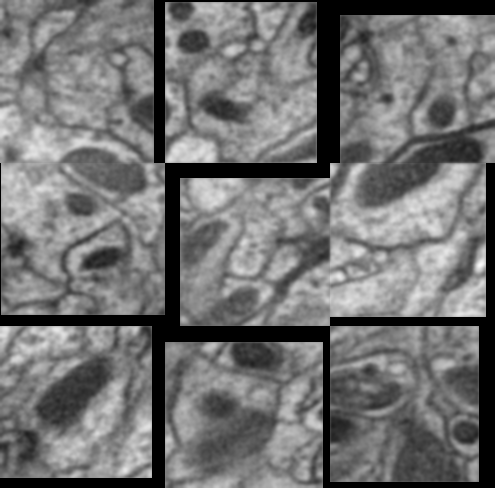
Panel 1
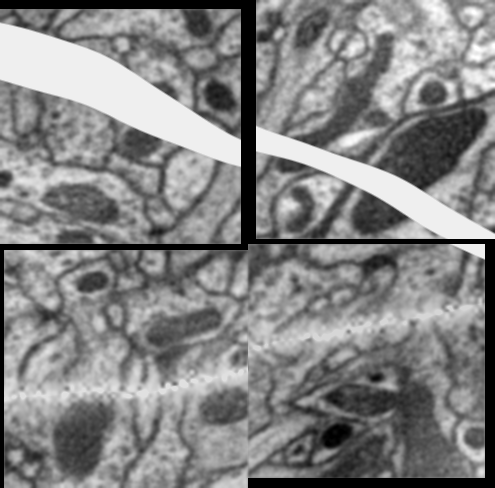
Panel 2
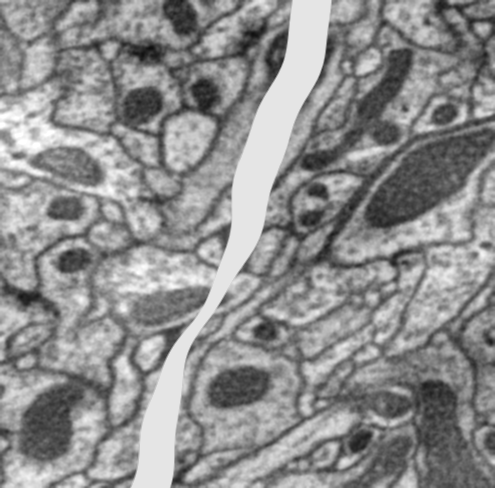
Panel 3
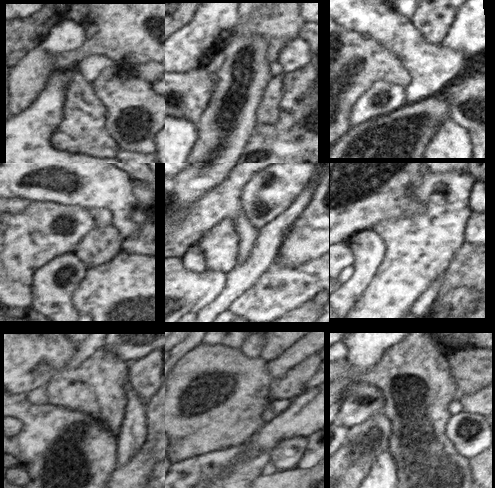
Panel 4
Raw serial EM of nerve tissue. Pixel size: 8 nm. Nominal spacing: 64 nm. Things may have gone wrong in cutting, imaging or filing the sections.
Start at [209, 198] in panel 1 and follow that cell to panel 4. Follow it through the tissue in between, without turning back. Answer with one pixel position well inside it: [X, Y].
[166, 147]

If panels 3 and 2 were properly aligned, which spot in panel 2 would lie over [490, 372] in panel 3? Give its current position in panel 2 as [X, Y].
[474, 366]

